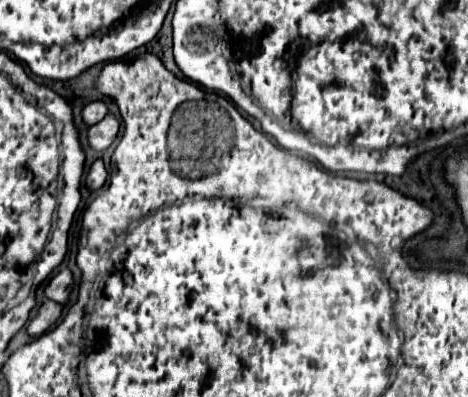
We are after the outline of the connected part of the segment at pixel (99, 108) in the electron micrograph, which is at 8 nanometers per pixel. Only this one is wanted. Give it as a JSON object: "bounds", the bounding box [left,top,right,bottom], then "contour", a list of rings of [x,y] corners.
{"bounds":[82,100,106,126],"contour":[[[96,100],[96,102],[90,102],[84,110],[82,110],[82,120],[88,124],[88,126],[94,126],[98,124],[104,116],[106,116],[106,104],[102,100]]]}

